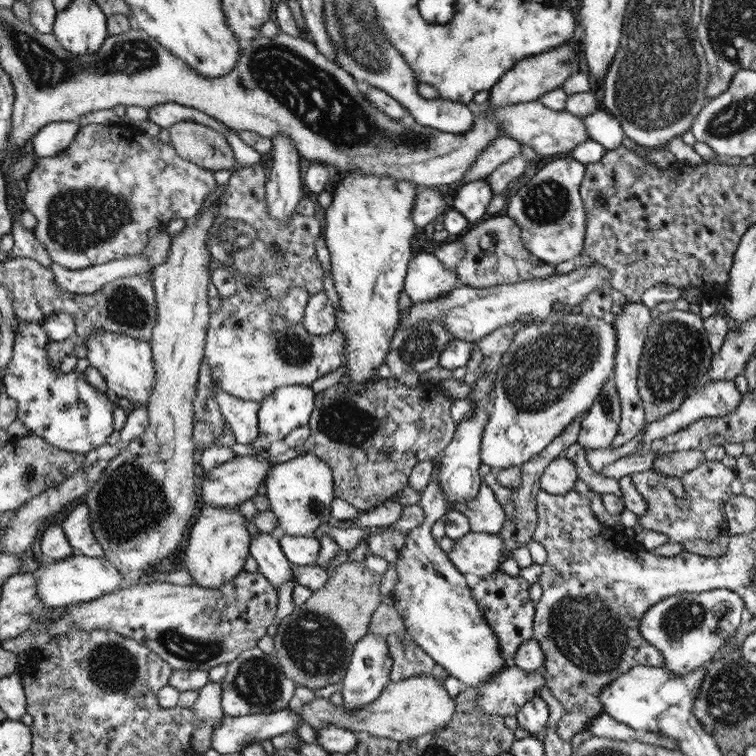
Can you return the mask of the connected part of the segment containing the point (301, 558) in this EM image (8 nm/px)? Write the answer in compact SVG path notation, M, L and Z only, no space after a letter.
M290 536L277 537L282 552L290 564L310 566L316 564L320 552L320 541L316 537Z

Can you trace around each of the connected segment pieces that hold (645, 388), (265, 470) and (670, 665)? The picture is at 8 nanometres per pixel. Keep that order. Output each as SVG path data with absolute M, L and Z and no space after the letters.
M674 309L651 319L637 379L646 423L653 423L674 412L686 397L706 382L713 354L700 315Z
M236 456L232 461L222 463L210 472L204 472L202 482L202 492L200 492L200 505L208 504L208 506L227 506L232 509L253 496L258 494L258 487L260 484L266 482L268 473L272 471L274 464L271 460L260 460L260 458L252 458L252 456Z
M730 589L676 594L648 608L640 622L640 633L664 655L662 667L686 675L709 664L710 659L740 626L742 610L744 601L740 592Z

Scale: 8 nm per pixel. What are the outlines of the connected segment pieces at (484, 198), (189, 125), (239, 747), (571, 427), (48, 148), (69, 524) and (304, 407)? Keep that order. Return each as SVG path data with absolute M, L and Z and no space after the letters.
M480 179L468 182L456 190L450 200L450 208L460 211L473 225L486 214L486 208L492 198L494 198L494 191L490 183L486 179Z
M181 120L167 128L178 156L211 171L240 170L226 137L210 126Z
M288 708L271 714L224 716L213 731L211 748L220 755L241 754L251 743L271 740L274 736L300 729L299 714Z
M580 419L572 421L562 433L560 433L542 452L539 452L534 458L526 461L521 466L521 478L522 481L518 489L512 490L512 499L507 506L503 507L503 512L505 513L506 521L500 531L497 532L498 536L502 538L504 542L504 557L500 559L500 565L496 572L503 572L501 564L504 560L512 557L512 550L518 548L518 546L526 546L530 540L533 538L535 528L537 527L537 502L536 497L538 492L540 492L540 477L544 472L544 469L552 460L560 457L563 452L572 446L578 440L579 432L581 428Z
M71 121L51 122L44 126L32 138L35 156L44 158L58 155L72 143L79 127Z
M84 503L66 514L59 525L63 528L74 555L88 555L92 558L104 556L103 544L96 539L94 528L91 526L91 512Z
M310 385L281 386L272 391L260 403L257 412L260 436L250 445L256 449L268 448L290 431L308 425L317 396Z

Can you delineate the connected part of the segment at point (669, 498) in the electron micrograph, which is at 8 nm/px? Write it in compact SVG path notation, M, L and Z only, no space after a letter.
M705 460L700 466L680 477L686 498L677 498L672 490L668 490L661 474L651 469L635 472L630 477L636 490L646 499L648 506L648 513L638 517L639 528L662 532L668 536L670 542L680 543L693 538L712 541L725 532L727 523L724 522L721 512L724 512L725 503L732 495L730 486L732 480L737 477L735 468L730 469L718 460Z

